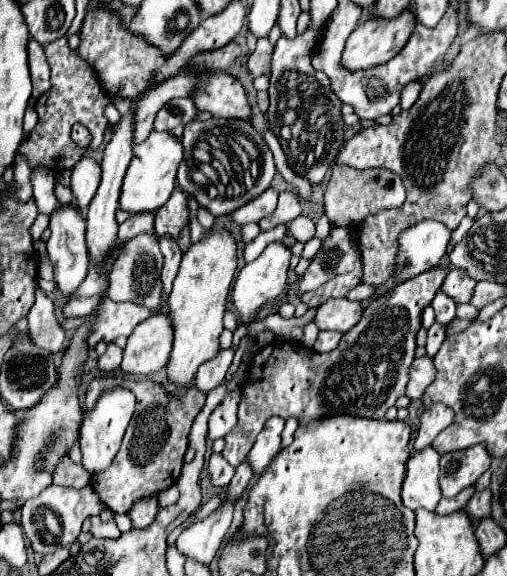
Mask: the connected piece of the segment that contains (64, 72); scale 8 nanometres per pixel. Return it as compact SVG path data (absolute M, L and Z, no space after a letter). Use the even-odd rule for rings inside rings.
M66 37L56 39L44 47L46 59L52 67L52 87L38 99L36 111L40 115L38 125L28 133L28 137L20 145L20 155L26 157L30 169L34 167L46 167L50 171L62 171L72 169L78 159L88 149L98 149L104 143L104 133L108 129L108 119L104 117L104 109L110 105L108 93L104 91L100 79L96 77L94 69L78 55L78 51L72 51L66 43ZM74 123L88 123L92 129L92 141L88 147L78 147L72 137L72 125Z

